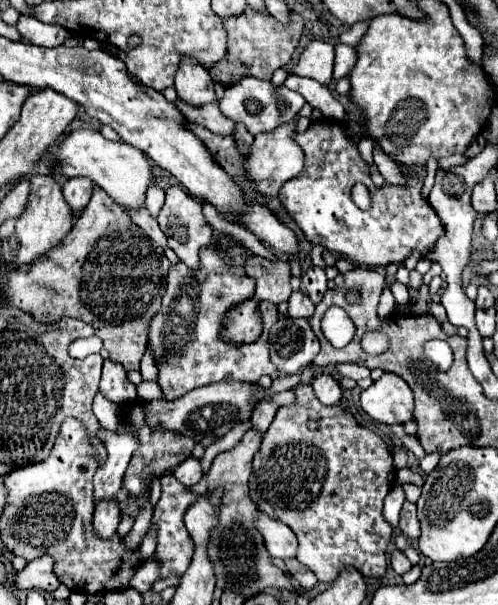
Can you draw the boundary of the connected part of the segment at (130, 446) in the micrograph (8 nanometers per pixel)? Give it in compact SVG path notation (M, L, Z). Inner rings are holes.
M100 429L98 439L106 445L108 457L98 467L94 475L94 499L112 499L122 485L124 471L128 467L128 461L132 453L138 449L138 431L136 429L122 429L120 433L112 433L106 429Z

